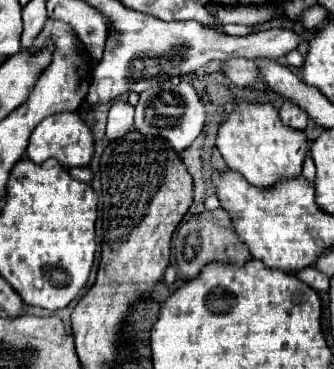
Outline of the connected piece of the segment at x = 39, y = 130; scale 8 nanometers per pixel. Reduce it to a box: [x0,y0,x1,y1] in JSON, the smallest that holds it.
[27,113,95,167]

